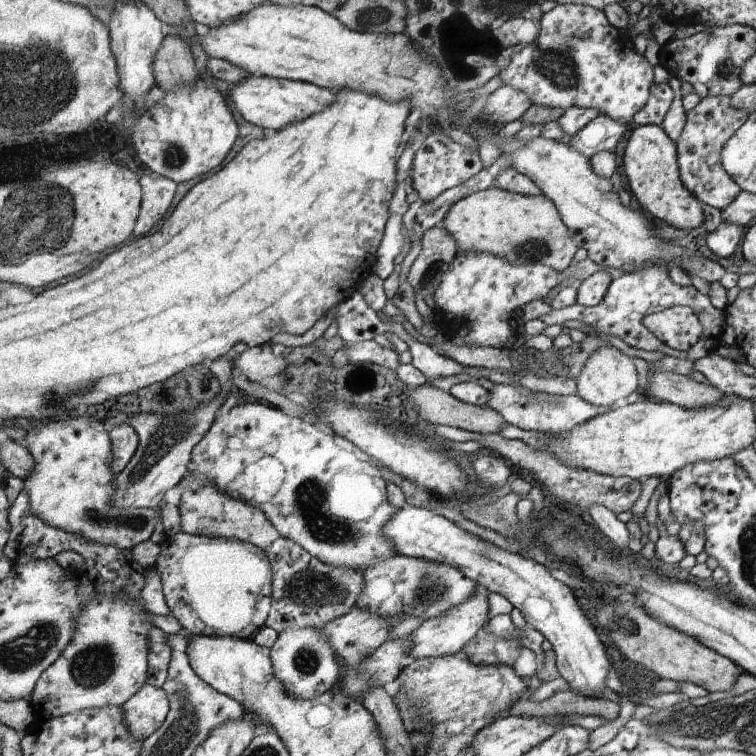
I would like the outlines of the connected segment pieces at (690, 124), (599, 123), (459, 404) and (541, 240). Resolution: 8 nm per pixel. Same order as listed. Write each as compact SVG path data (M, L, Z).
M705 97L688 112L687 125L677 142L683 183L700 202L718 211L732 203L741 191L723 170L721 151L723 144L746 123L747 118L747 113L731 106L729 97Z
M601 114L577 132L569 142L569 146L591 160L601 152L614 151L628 129L627 125Z
M425 384L421 387L411 388L411 390L412 394L410 398L413 400L413 404L415 404L414 407L421 412L421 416L423 416L425 420L429 420L429 423L484 434L498 433L499 428L501 428L503 424L509 424L499 412L496 412L495 409L490 408L488 405L483 408L481 405L473 405L472 403L458 400L453 394L450 394L450 392L439 390L439 388L435 388L435 386Z
M495 186L467 196L455 204L442 225L457 242L458 252L461 250L467 253L488 253L495 257L502 257L514 266L540 263L557 272L565 272L570 268L574 262L573 258L577 254L577 242L570 229L565 225L558 206L544 195L539 197L522 196Z

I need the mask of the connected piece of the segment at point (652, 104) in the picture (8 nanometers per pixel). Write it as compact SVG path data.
M667 82L654 84L652 94L646 108L635 116L634 122L639 125L655 125L662 126L674 99L673 90Z

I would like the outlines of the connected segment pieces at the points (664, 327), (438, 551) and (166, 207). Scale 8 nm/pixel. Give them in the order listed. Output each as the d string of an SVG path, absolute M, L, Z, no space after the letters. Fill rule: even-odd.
M686 305L651 314L644 322L655 337L679 351L689 351L695 347L704 334L704 327L698 314Z
M406 506L397 511L383 528L382 534L392 541L399 555L453 565L467 577L478 581L486 592L505 596L522 613L527 625L551 642L557 656L558 672L563 679L583 697L604 700L599 696L607 688L607 676L609 668L612 668L605 646L581 610L573 590L557 580L545 568L546 563L501 550L465 532L445 516L422 507Z
M157 172L140 178L143 188L142 210L136 225L134 236L142 238L165 220L167 212L173 208L173 200L177 194L177 183L172 179L160 176Z

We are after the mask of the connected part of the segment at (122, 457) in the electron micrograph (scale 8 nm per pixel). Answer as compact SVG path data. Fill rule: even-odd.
M118 420L110 430L112 439L113 461L110 464L112 472L118 476L131 463L137 453L140 439L135 428L128 421Z

